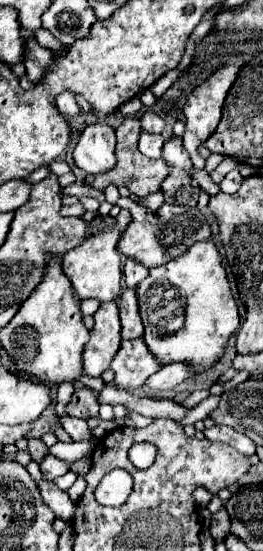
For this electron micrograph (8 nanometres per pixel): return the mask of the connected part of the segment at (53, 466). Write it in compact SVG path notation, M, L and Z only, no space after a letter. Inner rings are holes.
M47 454L47 456L39 462L39 466L41 466L43 478L47 478L47 480L55 480L55 478L63 476L63 474L69 470L69 464L67 464L67 462L61 462L59 458L55 458L55 456L51 456L51 454Z

